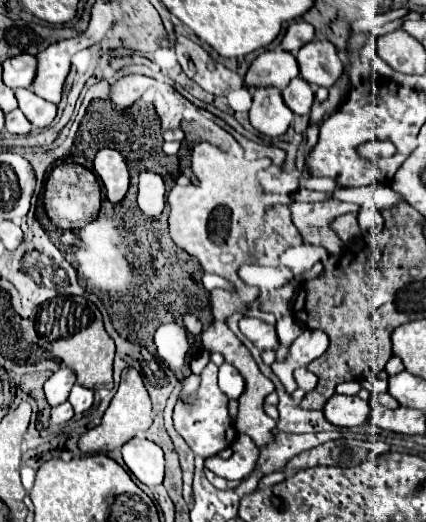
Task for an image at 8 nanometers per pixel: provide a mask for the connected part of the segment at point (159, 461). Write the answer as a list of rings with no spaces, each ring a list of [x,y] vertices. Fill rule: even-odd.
[[[134,437],[122,447],[122,457],[126,467],[136,475],[136,479],[148,487],[160,485],[164,479],[164,453],[162,449],[144,439]]]

